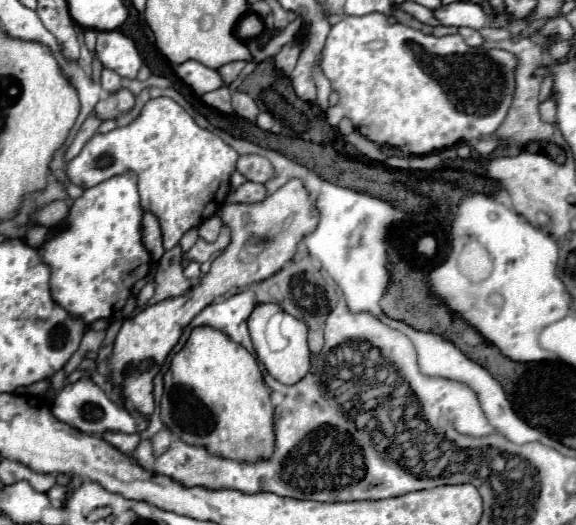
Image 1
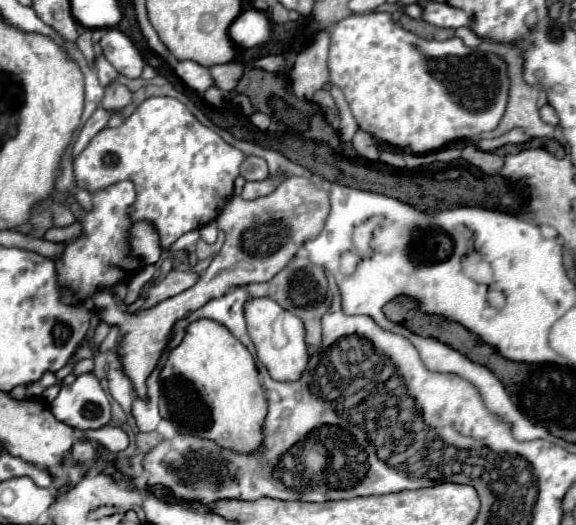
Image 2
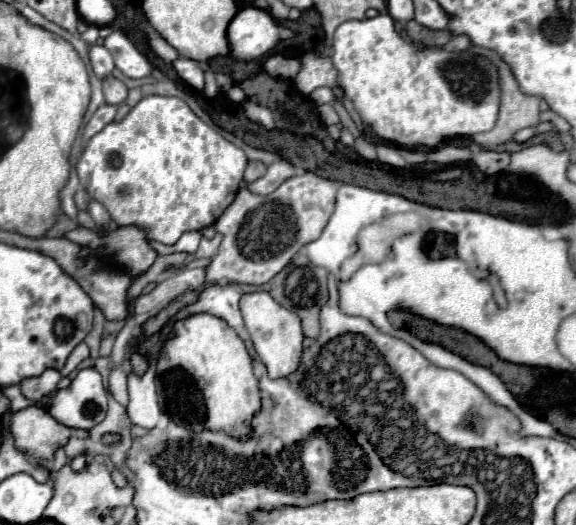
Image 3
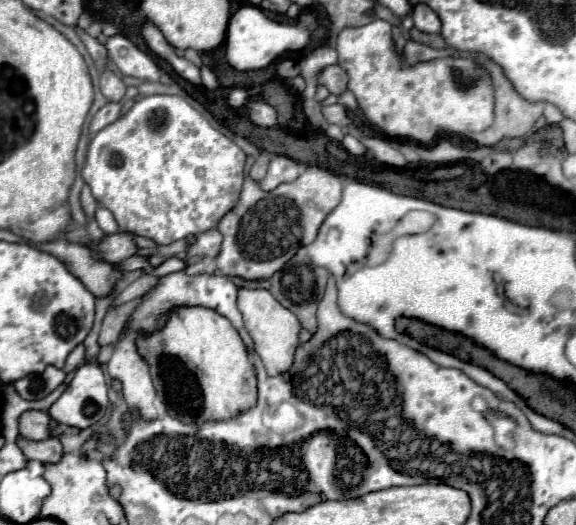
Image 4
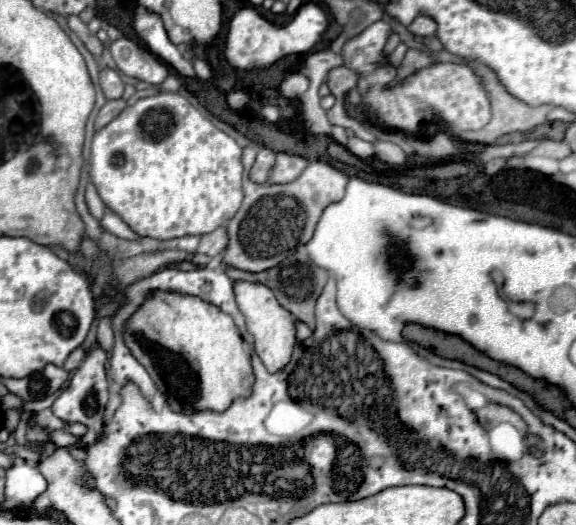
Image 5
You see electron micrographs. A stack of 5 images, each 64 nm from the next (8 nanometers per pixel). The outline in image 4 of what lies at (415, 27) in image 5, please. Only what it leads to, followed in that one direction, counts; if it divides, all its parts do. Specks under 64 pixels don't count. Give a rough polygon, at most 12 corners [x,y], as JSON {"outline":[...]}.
{"outline":[[424,2],[414,6],[412,20],[422,32],[440,32],[442,20]]}

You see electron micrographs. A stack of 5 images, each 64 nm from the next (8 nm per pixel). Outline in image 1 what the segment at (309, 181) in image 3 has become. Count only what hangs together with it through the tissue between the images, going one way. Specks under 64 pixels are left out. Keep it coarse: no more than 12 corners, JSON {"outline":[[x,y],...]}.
{"outline":[[300,180],[224,204],[232,242],[184,296],[124,320],[120,406],[154,412],[154,376],[214,298],[276,274],[318,222]]}

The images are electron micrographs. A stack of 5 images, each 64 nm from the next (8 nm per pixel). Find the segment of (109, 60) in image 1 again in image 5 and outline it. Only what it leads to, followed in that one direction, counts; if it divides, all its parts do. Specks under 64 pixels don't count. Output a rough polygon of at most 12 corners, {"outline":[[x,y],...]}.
{"outline":[[128,38],[110,42],[116,66],[132,78],[162,84],[170,74],[152,52]]}

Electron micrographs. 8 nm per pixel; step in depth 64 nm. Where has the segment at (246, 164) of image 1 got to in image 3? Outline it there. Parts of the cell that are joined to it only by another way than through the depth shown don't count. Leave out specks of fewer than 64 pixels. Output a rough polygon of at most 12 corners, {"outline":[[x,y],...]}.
{"outline":[[250,160],[244,172],[246,182],[266,174],[266,164]]}

